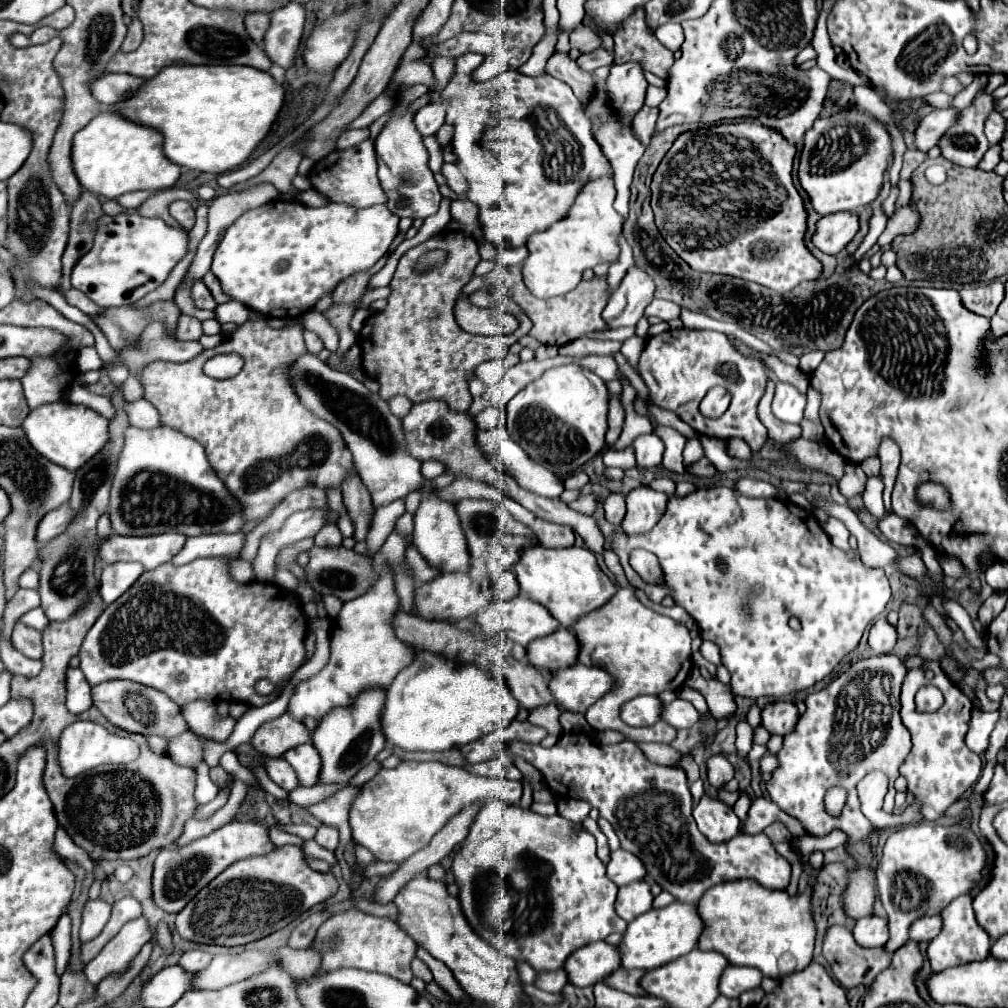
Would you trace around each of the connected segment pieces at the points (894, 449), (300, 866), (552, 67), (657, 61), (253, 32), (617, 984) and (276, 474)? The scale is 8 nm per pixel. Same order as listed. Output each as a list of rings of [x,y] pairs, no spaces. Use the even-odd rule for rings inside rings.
[[[883,439],[879,447],[879,459],[881,459],[881,479],[885,485],[883,501],[885,501],[885,508],[891,514],[894,513],[891,507],[891,494],[897,477],[897,467],[899,467],[899,447],[891,439]]]
[[[297,845],[275,847],[267,855],[255,855],[229,865],[219,877],[203,887],[187,907],[177,913],[177,933],[195,943],[237,947],[259,941],[295,921],[317,903],[337,893],[339,883],[331,873],[313,871]]]
[[[555,51],[551,55],[551,59],[547,61],[547,67],[545,71],[561,81],[565,81],[577,95],[579,101],[587,103],[589,99],[589,91],[597,87],[597,81],[593,75],[589,75],[587,71],[583,71],[571,57],[569,53],[561,53],[561,51]]]
[[[635,11],[635,15],[623,23],[619,35],[615,35],[615,63],[635,59],[643,59],[643,67],[653,75],[661,79],[669,77],[673,53],[655,39],[653,31],[647,31],[645,11]]]
[[[253,13],[253,15],[245,15],[245,27],[247,33],[251,35],[251,39],[255,39],[255,43],[263,43],[263,35],[269,27],[269,15],[267,13]]]
[[[617,969],[615,973],[611,973],[605,983],[611,985],[613,989],[625,991],[629,995],[645,995],[645,991],[641,989],[639,981],[647,971],[639,971],[639,969]]]
[[[245,321],[241,323],[221,345],[213,349],[205,349],[197,357],[185,363],[169,363],[159,361],[145,367],[139,375],[143,385],[143,399],[153,403],[161,413],[163,425],[175,427],[185,435],[203,443],[209,463],[213,465],[219,479],[227,485],[227,489],[243,503],[247,511],[247,519],[261,519],[265,517],[273,505],[285,499],[291,491],[305,487],[309,483],[327,489],[327,487],[341,487],[343,479],[355,469],[351,453],[343,443],[343,437],[331,423],[319,419],[313,411],[309,411],[297,397],[291,385],[291,363],[295,363],[303,353],[307,353],[303,341],[303,329],[297,323],[289,323],[281,329],[271,327],[267,321]],[[219,353],[239,353],[245,359],[243,369],[239,375],[231,379],[211,379],[203,373],[203,363],[209,357]]]

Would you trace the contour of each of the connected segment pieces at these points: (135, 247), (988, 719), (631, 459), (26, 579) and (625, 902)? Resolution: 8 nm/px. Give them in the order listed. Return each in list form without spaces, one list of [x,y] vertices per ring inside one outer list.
[[[121,213],[121,215],[101,215],[97,219],[97,233],[93,239],[93,247],[75,263],[71,271],[71,285],[85,293],[99,307],[121,307],[139,301],[153,289],[157,289],[173,271],[173,267],[187,255],[189,249],[189,231],[183,227],[171,227],[163,219],[141,217],[137,213]]]
[[[973,707],[971,713],[971,721],[969,721],[969,731],[965,735],[965,745],[971,750],[975,751],[977,755],[985,755],[987,747],[989,747],[989,735],[995,727],[999,719],[999,713],[985,713],[985,711],[977,711]]]
[[[633,447],[625,449],[607,449],[603,453],[605,467],[621,467],[621,469],[633,469],[635,467],[635,451]]]
[[[35,565],[25,569],[25,573],[19,577],[19,587],[27,587],[27,589],[39,587],[39,571],[35,569]]]
[[[639,881],[639,883],[629,883],[621,887],[615,907],[617,907],[619,917],[625,919],[627,923],[637,919],[645,911],[649,911],[653,907],[653,895],[647,889],[647,883]]]

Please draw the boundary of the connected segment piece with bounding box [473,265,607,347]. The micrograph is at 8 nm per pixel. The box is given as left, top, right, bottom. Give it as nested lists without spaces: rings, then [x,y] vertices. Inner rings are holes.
[[[499,265],[495,267],[487,277],[473,279],[473,291],[481,291],[487,287],[499,287],[507,291],[507,295],[525,311],[525,315],[531,319],[533,327],[529,331],[531,337],[535,337],[543,345],[567,345],[573,339],[579,339],[587,331],[599,331],[607,329],[607,325],[601,319],[601,311],[607,305],[607,281],[605,279],[593,279],[593,281],[581,281],[575,291],[569,291],[567,295],[555,297],[555,299],[537,299],[527,291],[521,275],[521,265]]]

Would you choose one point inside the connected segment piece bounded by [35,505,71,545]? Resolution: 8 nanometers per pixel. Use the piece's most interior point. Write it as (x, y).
(54, 521)

